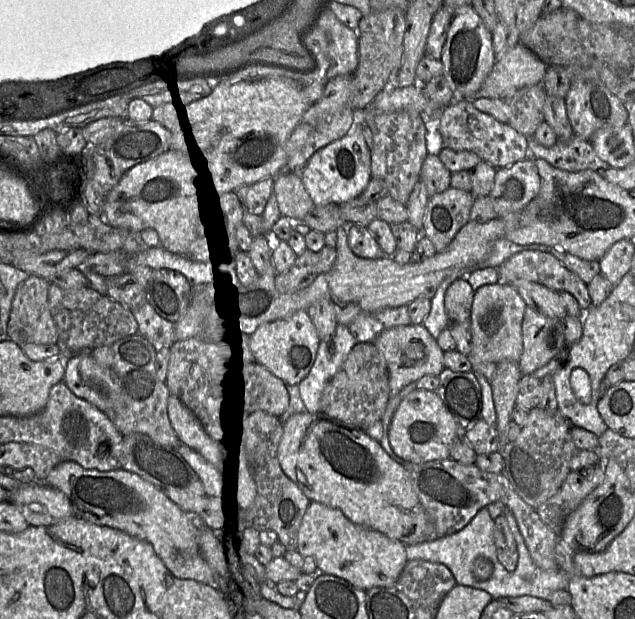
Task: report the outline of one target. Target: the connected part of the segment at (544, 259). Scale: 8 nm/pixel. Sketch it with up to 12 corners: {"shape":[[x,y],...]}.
{"shape":[[518,252],[499,266],[497,284],[524,279],[569,292],[584,313],[588,284],[550,253]]}

